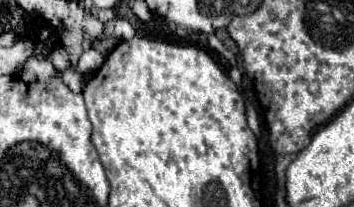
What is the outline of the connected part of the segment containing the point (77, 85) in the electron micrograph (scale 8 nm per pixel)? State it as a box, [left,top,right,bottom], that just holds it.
[61,69,83,93]

